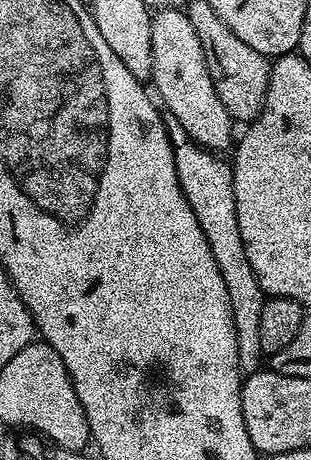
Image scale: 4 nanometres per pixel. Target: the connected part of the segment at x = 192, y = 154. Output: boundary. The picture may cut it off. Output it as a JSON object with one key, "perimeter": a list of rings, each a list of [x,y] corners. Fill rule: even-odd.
{"perimeter":[[[167,115],[165,122],[174,149],[179,184],[209,241],[210,252],[217,261],[221,277],[225,280],[226,292],[229,293],[237,337],[239,368],[244,374],[251,374],[260,370],[264,358],[260,341],[260,323],[261,309],[264,308],[267,297],[257,281],[256,274],[253,273],[253,267],[249,264],[244,243],[241,241],[240,226],[237,223],[236,195],[233,193],[232,164],[193,142],[177,117]]]}

